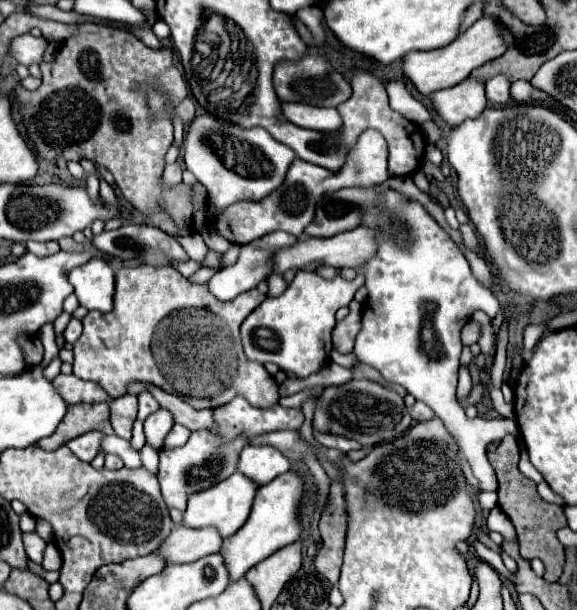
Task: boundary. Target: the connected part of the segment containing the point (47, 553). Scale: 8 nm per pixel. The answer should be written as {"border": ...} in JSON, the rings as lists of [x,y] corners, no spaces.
{"border":[[[48,544],[44,550],[44,560],[42,560],[42,568],[44,570],[58,570],[62,564],[62,554],[58,550],[56,544]]]}

